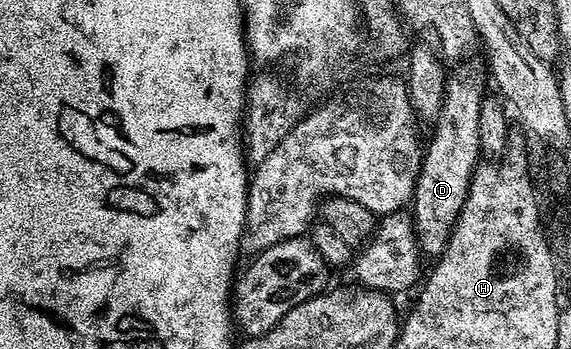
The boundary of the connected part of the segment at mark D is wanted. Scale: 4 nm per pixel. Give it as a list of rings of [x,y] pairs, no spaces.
[[[463,62],[450,69],[447,83],[443,86],[443,105],[434,121],[435,134],[431,141],[426,141],[423,164],[419,168],[419,177],[415,183],[413,197],[413,219],[415,234],[424,257],[438,258],[447,249],[447,243],[455,224],[459,221],[461,210],[465,206],[465,198],[469,194],[471,179],[475,168],[481,163],[481,151],[478,140],[478,123],[480,121],[481,102],[485,97],[483,87],[489,84],[489,76],[484,65]]]

